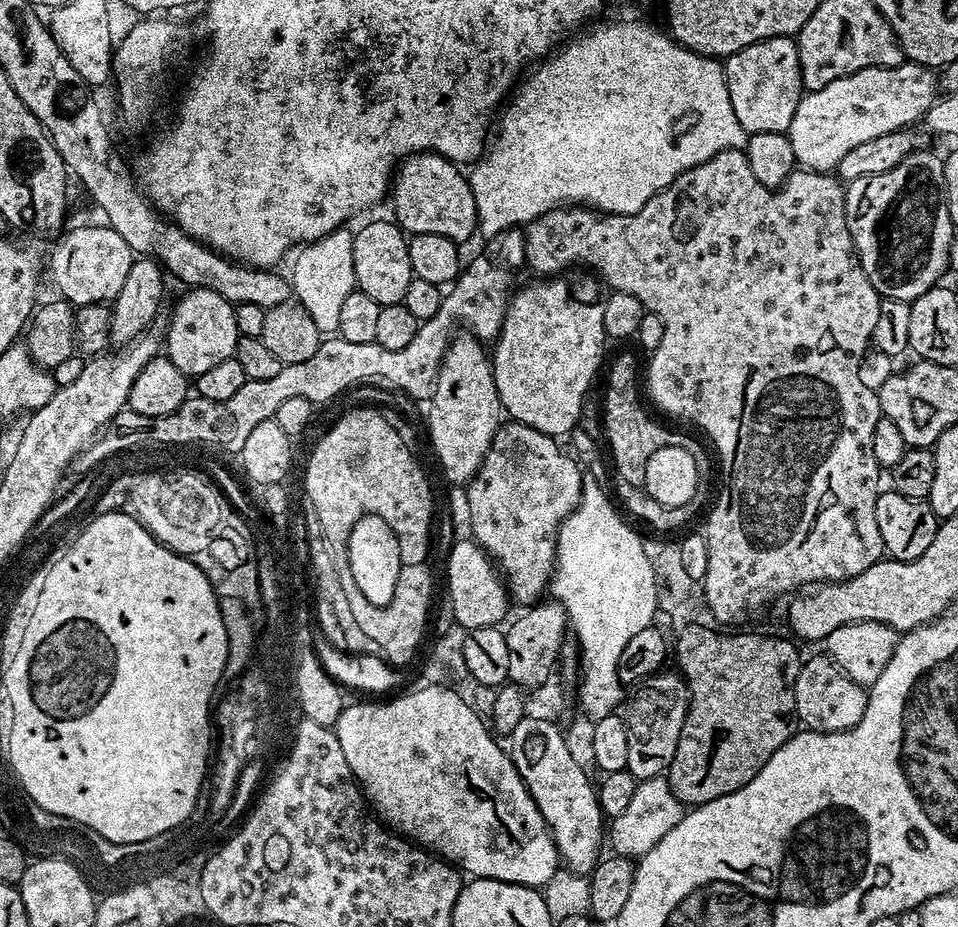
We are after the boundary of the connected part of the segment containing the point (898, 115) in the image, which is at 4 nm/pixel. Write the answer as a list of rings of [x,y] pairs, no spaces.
[[[911,62],[899,64],[896,68],[863,68],[850,76],[840,76],[821,88],[805,91],[787,130],[790,146],[794,146],[796,163],[804,170],[831,173],[839,169],[842,158],[846,158],[854,146],[862,146],[862,142],[871,142],[873,138],[899,128],[919,125],[937,99],[938,80],[933,69]]]

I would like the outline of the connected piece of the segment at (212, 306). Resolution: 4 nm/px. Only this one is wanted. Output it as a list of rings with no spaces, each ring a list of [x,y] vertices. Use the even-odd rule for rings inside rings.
[[[193,288],[185,293],[177,302],[172,321],[168,324],[166,355],[174,362],[174,366],[178,366],[178,370],[182,370],[184,376],[195,378],[211,370],[216,363],[233,359],[241,334],[238,322],[234,322],[235,307],[222,298],[222,294],[214,294],[214,290],[205,288]]]

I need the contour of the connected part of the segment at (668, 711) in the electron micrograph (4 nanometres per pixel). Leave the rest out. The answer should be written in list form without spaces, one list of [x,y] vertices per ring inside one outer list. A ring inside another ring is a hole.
[[[661,670],[648,676],[631,693],[627,701],[626,723],[628,725],[628,737],[630,738],[630,758],[627,770],[637,782],[649,780],[655,776],[664,776],[667,773],[670,762],[674,758],[674,750],[678,750],[678,734],[682,734],[682,722],[686,722],[688,713],[688,682],[680,675],[679,671]]]

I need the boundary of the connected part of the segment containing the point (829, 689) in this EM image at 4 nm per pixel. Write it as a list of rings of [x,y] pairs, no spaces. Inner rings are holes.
[[[827,654],[812,656],[803,661],[794,682],[795,719],[813,732],[841,732],[858,726],[866,714],[868,693],[865,685],[854,682]]]

